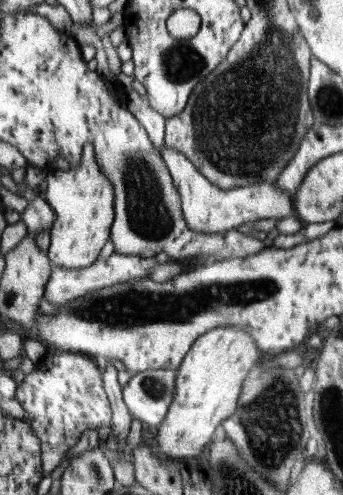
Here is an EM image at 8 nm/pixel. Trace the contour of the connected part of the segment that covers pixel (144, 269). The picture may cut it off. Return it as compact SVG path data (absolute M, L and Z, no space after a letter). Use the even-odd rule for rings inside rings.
M115 252L109 258L98 257L92 265L80 269L66 269L58 265L51 265L50 277L44 285L44 299L53 305L68 303L76 298L87 296L100 288L112 286L116 283L122 283L128 280L142 279L150 276L150 269L156 265L157 258L140 258L136 255L116 254Z

